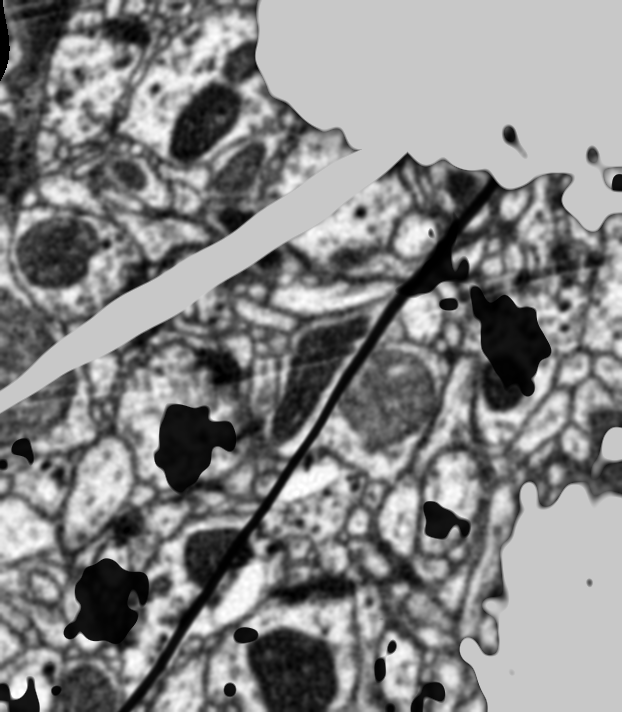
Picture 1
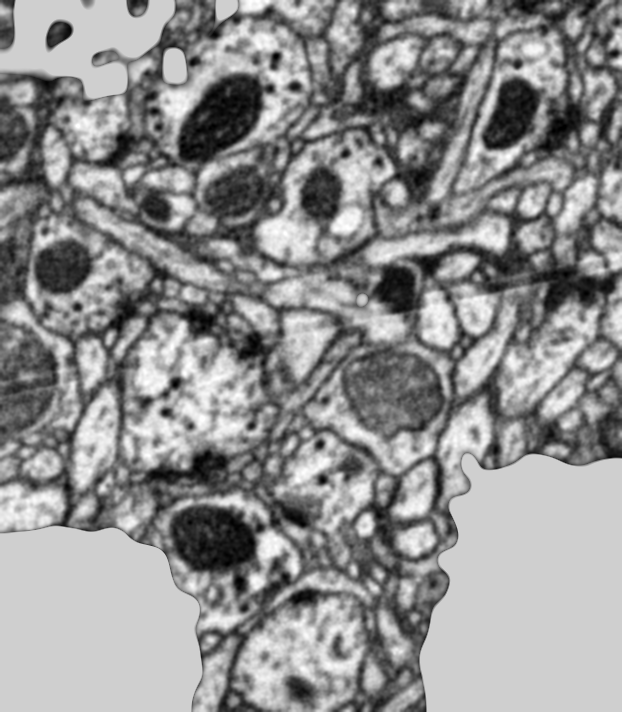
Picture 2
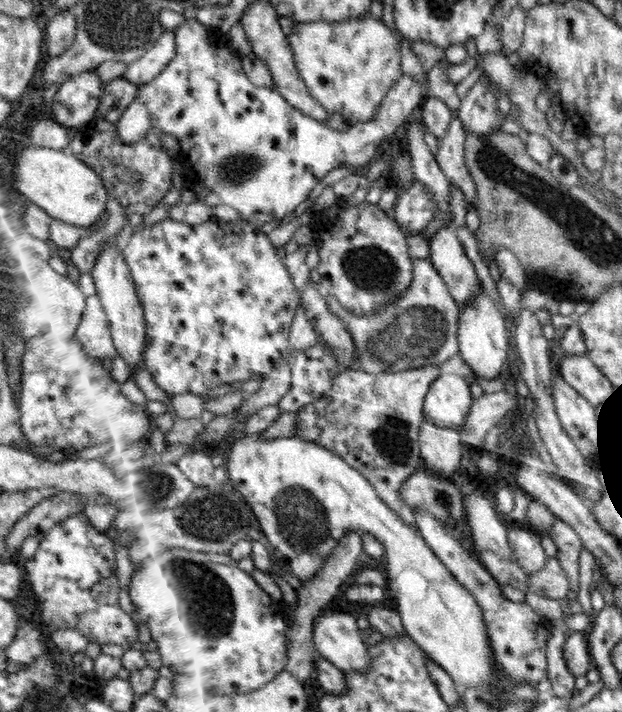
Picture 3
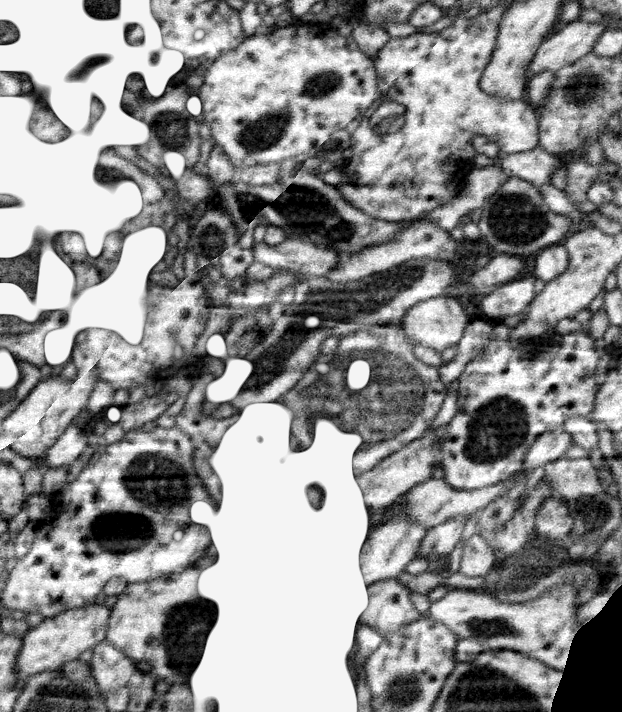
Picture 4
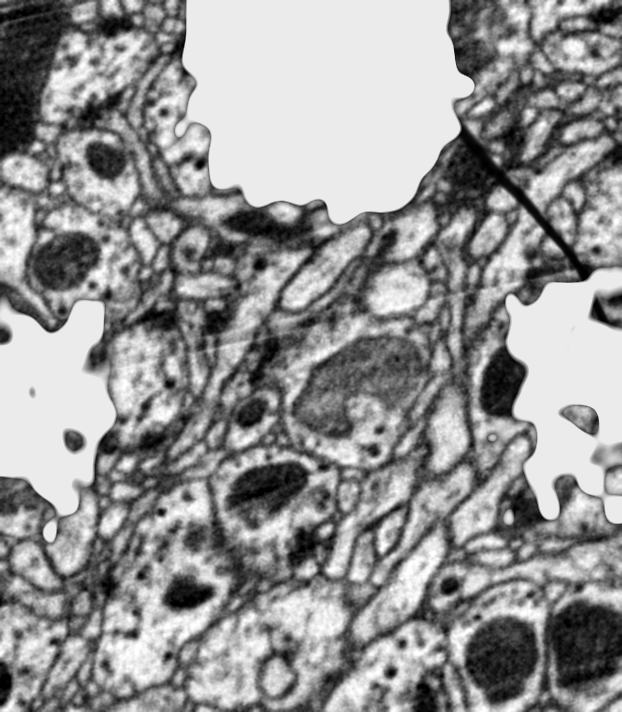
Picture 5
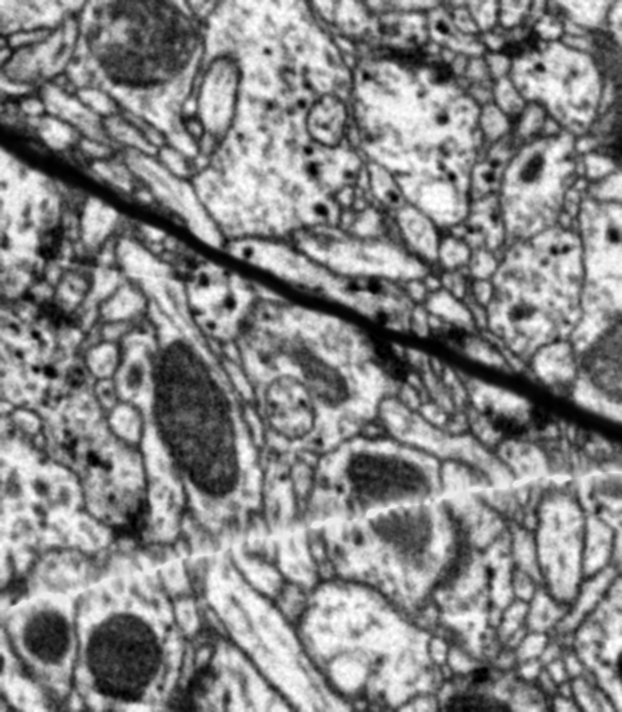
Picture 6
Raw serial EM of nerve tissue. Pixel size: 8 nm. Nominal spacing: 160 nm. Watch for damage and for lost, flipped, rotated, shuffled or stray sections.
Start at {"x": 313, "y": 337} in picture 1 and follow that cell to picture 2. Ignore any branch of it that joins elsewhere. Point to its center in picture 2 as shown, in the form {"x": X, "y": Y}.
{"x": 305, "y": 334}

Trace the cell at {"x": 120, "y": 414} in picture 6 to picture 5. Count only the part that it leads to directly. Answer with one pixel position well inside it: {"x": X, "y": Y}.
{"x": 477, "y": 514}

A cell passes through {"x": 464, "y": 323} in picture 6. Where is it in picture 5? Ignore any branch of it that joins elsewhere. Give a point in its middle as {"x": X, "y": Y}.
{"x": 208, "y": 284}

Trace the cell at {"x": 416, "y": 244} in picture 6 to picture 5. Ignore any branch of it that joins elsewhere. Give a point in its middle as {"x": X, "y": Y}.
{"x": 187, "y": 253}

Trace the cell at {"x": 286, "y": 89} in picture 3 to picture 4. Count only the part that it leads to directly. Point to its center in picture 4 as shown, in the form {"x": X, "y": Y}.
{"x": 63, "y": 639}

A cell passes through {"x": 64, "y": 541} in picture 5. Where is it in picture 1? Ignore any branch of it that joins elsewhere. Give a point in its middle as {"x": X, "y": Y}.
{"x": 104, "y": 477}

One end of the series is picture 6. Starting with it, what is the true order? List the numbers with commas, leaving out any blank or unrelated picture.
6, 5, 4, 1, 2, 3

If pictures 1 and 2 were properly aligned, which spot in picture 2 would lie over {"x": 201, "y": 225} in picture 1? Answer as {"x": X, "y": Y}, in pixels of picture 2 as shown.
{"x": 203, "y": 234}

